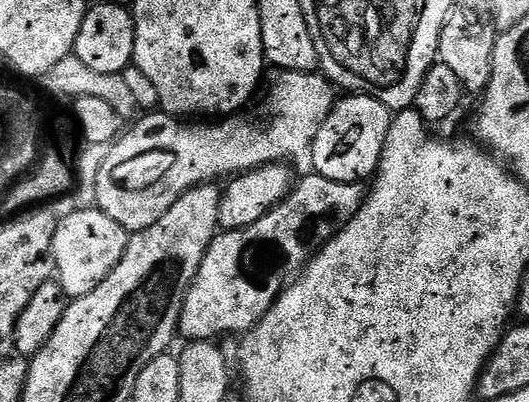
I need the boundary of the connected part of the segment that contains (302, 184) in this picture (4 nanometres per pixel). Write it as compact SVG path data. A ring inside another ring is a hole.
M309 173L306 179L298 178L289 196L285 198L284 203L280 203L277 207L267 212L263 217L259 217L259 221L255 221L246 227L240 227L238 231L222 230L213 236L211 245L207 249L207 253L203 257L203 261L199 265L199 273L195 273L195 277L191 281L191 285L185 294L183 301L183 309L181 310L181 325L179 328L180 338L185 341L217 341L220 335L237 335L244 336L261 318L271 309L271 305L275 305L275 301L281 295L281 292L289 286L291 280L308 264L314 254L321 250L342 227L345 227L350 220L353 219L355 213L360 209L362 203L365 202L367 194L366 188L361 183L340 183L339 181L331 181L327 177L316 173Z

